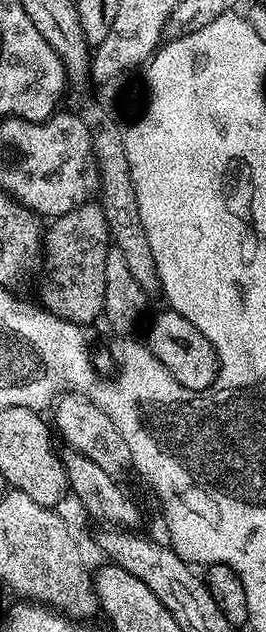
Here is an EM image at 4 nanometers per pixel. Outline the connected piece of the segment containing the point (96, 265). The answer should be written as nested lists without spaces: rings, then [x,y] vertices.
[[[98,202],[82,203],[60,219],[50,220],[45,231],[45,255],[49,263],[51,259],[51,276],[39,287],[42,310],[80,325],[98,320],[105,305],[105,261],[112,247],[111,230]]]

